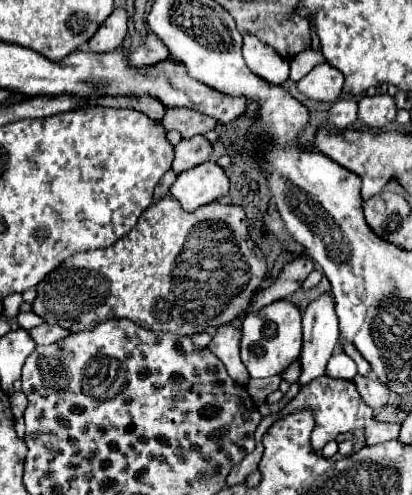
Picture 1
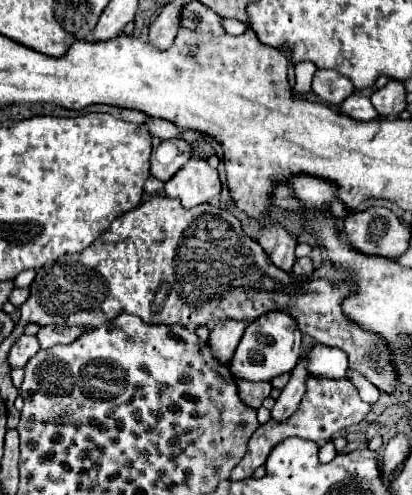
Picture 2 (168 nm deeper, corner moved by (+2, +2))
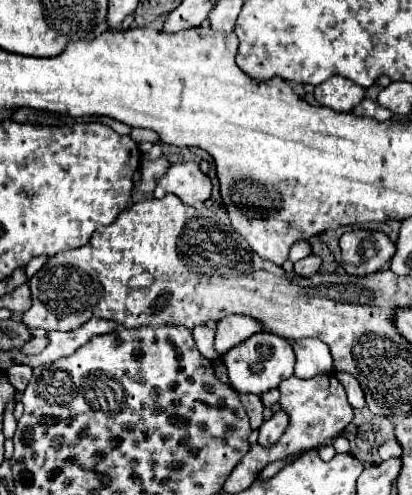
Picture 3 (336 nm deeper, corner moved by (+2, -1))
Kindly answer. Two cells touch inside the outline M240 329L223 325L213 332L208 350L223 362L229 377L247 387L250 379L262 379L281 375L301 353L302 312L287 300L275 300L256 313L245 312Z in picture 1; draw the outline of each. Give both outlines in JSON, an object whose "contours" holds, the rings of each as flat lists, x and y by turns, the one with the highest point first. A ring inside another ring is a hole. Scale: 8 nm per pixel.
{"contours":[[[275,300,256,313,245,312,241,325,240,355,250,379,262,379,281,375,301,353,302,312,287,300]],[[223,325,215,329,211,342,206,348,223,362,233,381,247,387,250,375,241,360,240,341,240,329,231,325]]]}

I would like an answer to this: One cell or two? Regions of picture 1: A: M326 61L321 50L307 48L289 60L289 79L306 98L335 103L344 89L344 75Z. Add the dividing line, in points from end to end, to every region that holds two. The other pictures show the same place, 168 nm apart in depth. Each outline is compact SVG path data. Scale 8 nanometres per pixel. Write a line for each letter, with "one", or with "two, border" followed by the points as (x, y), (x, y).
A: two, border (326, 63), (317, 63), (296, 82)

